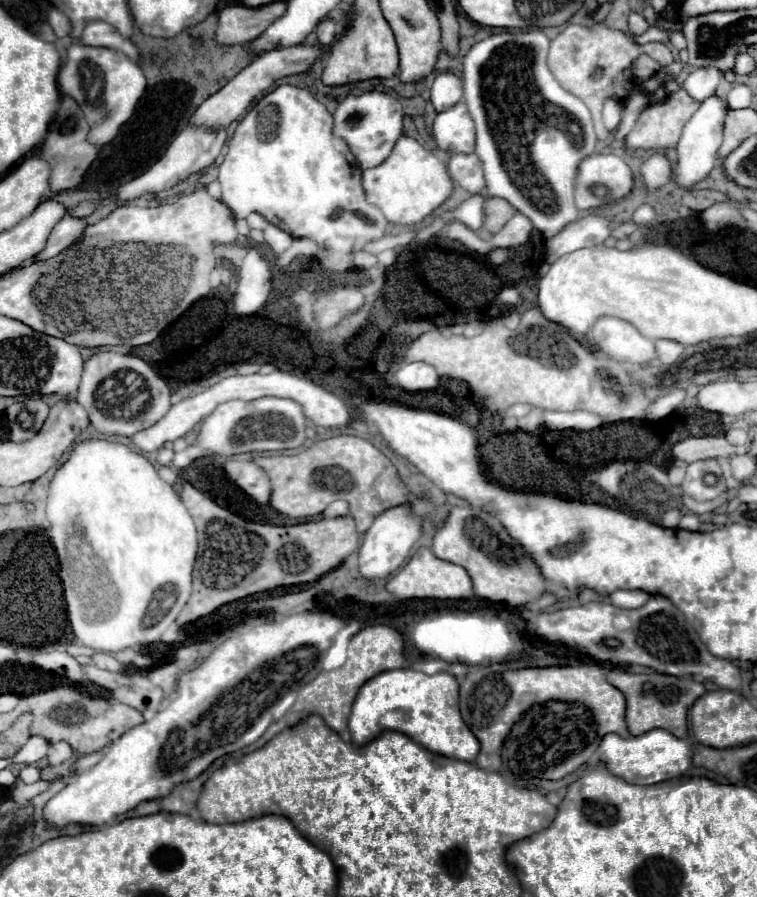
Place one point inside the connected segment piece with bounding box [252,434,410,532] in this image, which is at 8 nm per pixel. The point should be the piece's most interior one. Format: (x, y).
(349, 468)

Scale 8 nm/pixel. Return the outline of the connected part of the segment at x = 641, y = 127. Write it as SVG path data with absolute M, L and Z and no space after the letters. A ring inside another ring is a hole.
M678 90L662 104L648 106L636 124L636 150L676 146L684 124L698 110L698 102L686 90Z

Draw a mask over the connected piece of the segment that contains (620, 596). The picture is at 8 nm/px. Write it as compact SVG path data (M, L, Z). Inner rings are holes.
M616 590L610 594L610 602L620 608L640 608L648 598L650 596L644 590Z

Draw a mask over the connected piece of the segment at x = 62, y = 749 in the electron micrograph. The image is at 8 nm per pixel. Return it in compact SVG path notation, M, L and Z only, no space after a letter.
M56 742L48 750L48 762L50 764L60 764L72 756L74 756L74 748L68 742Z

